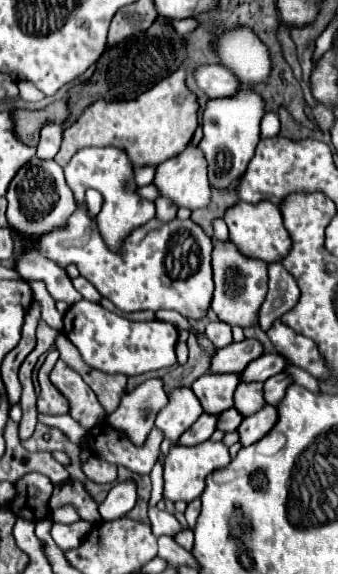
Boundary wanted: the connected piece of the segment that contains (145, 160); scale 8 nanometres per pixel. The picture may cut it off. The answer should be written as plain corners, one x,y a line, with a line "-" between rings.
181,65
175,73
161,79
157,85
147,89
129,101
95,101
83,115
63,133
63,145
55,161
67,165
69,159
83,147
121,147
131,155
135,165
159,165
169,157
175,157
185,149
197,129
197,95
185,85
185,67

